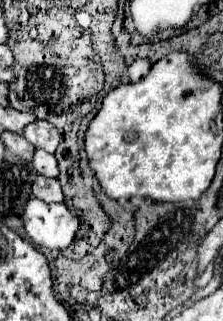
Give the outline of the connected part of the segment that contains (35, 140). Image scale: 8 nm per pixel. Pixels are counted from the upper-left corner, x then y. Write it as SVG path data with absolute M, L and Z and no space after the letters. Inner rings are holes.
M35 120L31 122L31 126L23 128L23 136L35 146L35 148L43 148L47 152L55 152L59 146L59 132L53 124L49 124L47 120Z

